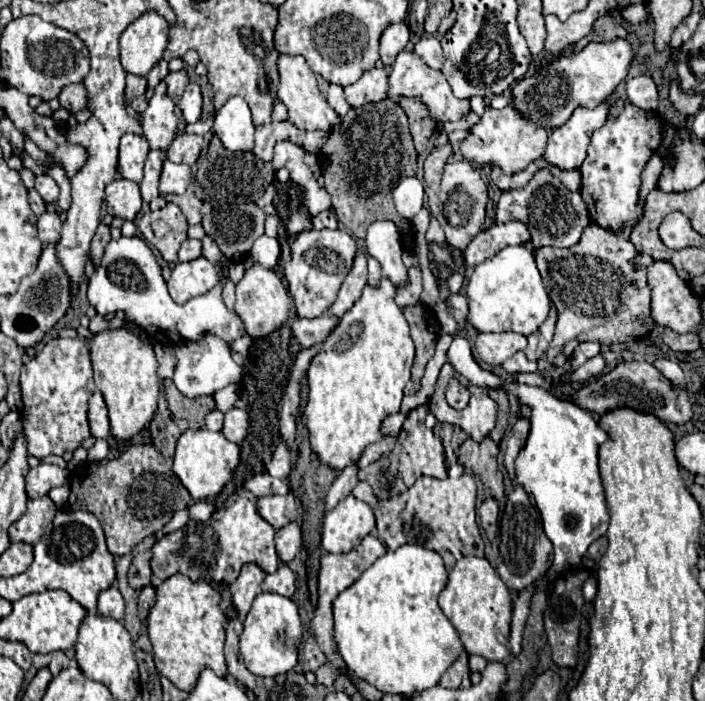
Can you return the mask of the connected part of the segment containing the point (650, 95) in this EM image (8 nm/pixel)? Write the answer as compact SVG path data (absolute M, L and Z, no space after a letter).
M649 75L631 77L627 81L627 99L645 111L655 111L657 109L657 85L653 77Z

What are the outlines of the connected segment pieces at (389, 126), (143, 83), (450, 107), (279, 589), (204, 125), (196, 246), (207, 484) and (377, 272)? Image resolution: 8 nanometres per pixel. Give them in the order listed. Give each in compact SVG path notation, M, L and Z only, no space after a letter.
M393 99L381 103L365 103L365 107L353 107L339 131L331 133L329 145L321 149L325 189L333 199L337 219L359 241L365 239L367 227L377 219L391 219L401 225L401 235L407 241L411 225L399 219L393 205L393 189L403 177L413 177L417 171L417 151L413 147L407 115L403 107Z
M127 75L127 87L125 87L125 97L127 101L131 103L135 97L143 95L147 89L147 79L145 77L139 77L139 75Z
M401 51L397 55L397 61L393 63L391 73L389 73L389 97L399 99L403 95L419 97L427 105L429 117L433 121L459 121L459 119L469 115L469 101L467 99L457 99L451 93L451 87L447 83L445 75L441 71L431 69L429 65L425 65L425 61L413 51Z
M281 565L275 573L267 575L263 581L263 591L291 597L295 593L295 575L287 565Z
M215 112L211 114L208 120L206 121L198 121L197 123L194 124L187 124L185 129L182 132L178 132L178 134L182 134L184 132L187 133L192 133L192 134L199 134L199 135L204 135L207 132L209 132L213 126L213 121L214 121L214 116Z
M185 239L179 249L179 261L193 261L201 257L201 241L199 239Z
M187 429L175 447L173 473L181 479L195 501L213 499L231 481L235 467L239 465L239 445L225 439L225 435L213 433L209 429Z
M369 257L369 285L377 287L379 281L381 281L381 265L377 263L377 259Z

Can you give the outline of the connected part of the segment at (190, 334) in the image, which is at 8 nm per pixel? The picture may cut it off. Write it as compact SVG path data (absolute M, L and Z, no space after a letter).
M121 237L107 245L105 255L95 269L95 275L89 279L87 297L97 313L107 315L115 311L125 311L129 321L137 323L141 329L147 331L153 341L159 341L163 345L197 341L209 333L217 335L225 343L247 335L241 317L225 307L221 297L221 285L215 285L209 293L177 305L167 291L167 283L161 275L161 267L151 247L139 237Z

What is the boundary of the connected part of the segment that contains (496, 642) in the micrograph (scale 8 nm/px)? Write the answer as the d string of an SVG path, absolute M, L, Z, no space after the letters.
M463 557L455 563L449 573L449 583L439 595L439 607L447 615L447 619L457 629L461 643L469 655L485 657L487 661L511 663L515 655L507 649L509 633L511 633L511 609L513 601L509 589L491 567L487 559L479 557Z

